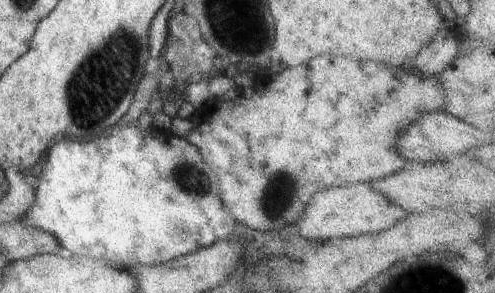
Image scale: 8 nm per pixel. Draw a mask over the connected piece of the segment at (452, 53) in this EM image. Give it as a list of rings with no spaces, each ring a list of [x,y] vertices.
[[[436,36],[434,42],[424,46],[412,60],[412,66],[424,74],[438,74],[450,66],[460,54],[460,42],[456,36]]]

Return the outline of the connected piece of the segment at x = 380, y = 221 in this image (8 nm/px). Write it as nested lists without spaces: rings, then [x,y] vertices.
[[[353,183],[330,186],[315,196],[305,215],[299,219],[297,230],[305,238],[338,242],[348,237],[382,232],[386,228],[392,228],[392,224],[398,224],[406,216],[408,216],[408,212],[388,200],[384,194],[380,194],[374,188],[374,184]]]

